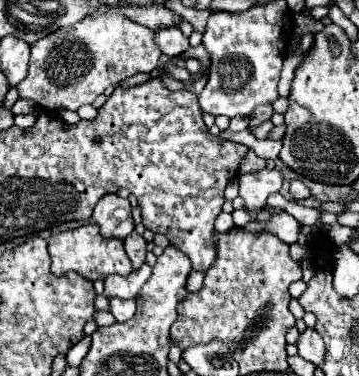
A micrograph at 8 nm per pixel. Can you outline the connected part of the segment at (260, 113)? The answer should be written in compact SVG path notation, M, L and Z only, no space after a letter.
M271 104L258 105L249 117L249 129L256 127L266 120L270 120L273 115Z

